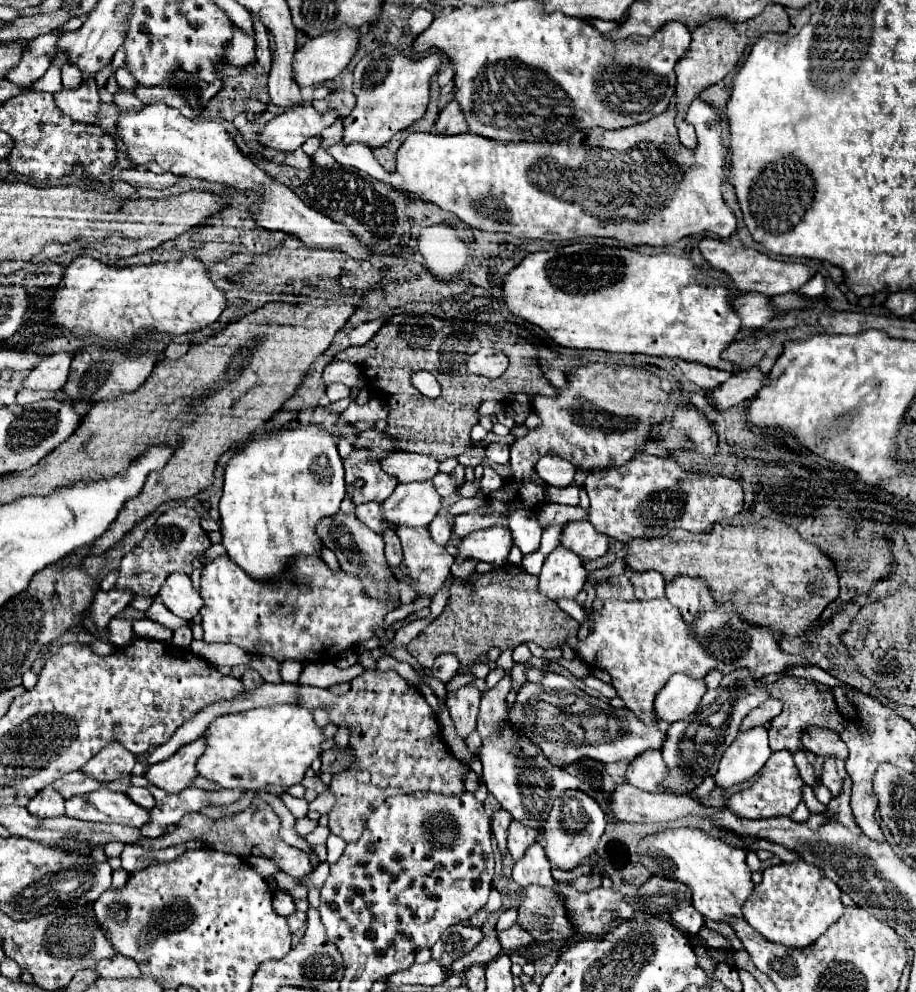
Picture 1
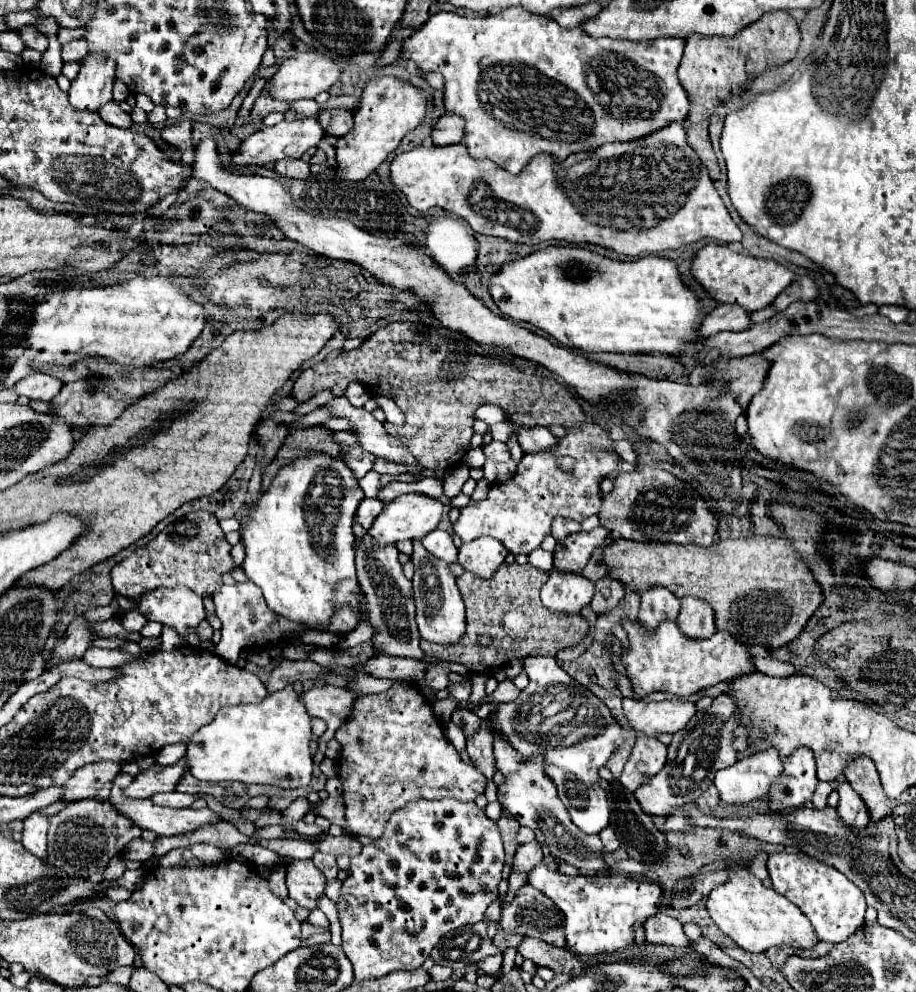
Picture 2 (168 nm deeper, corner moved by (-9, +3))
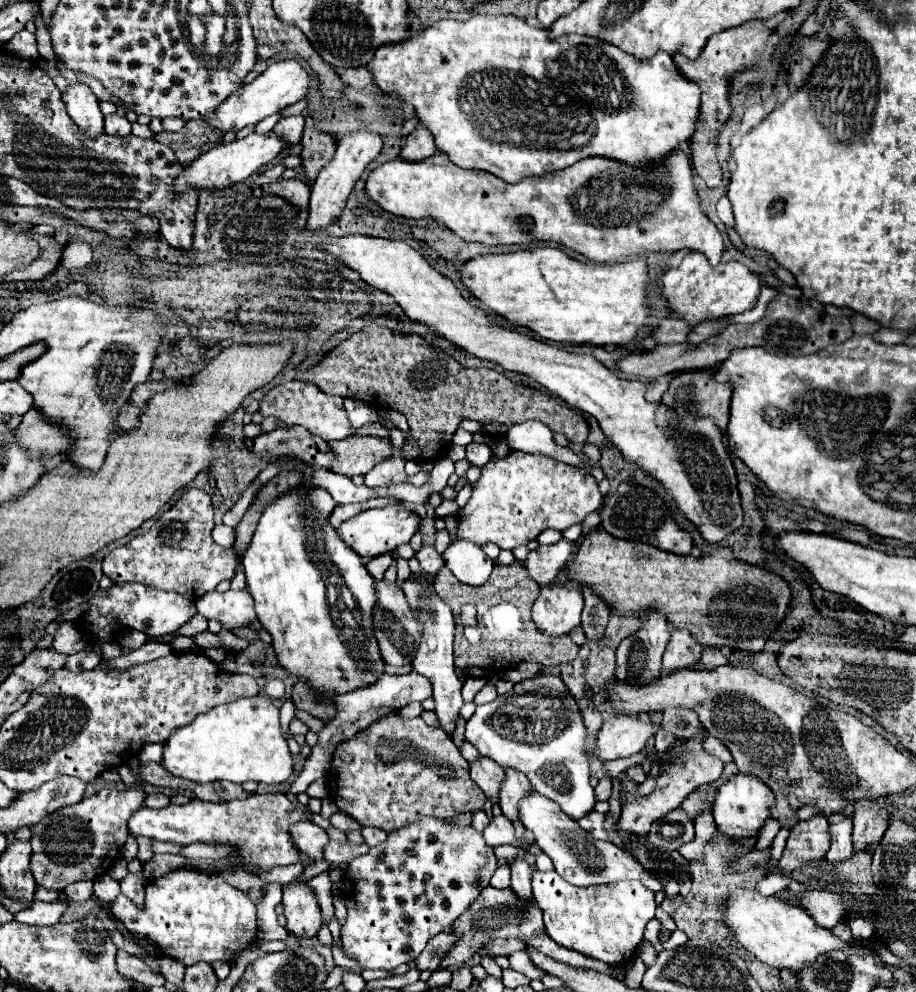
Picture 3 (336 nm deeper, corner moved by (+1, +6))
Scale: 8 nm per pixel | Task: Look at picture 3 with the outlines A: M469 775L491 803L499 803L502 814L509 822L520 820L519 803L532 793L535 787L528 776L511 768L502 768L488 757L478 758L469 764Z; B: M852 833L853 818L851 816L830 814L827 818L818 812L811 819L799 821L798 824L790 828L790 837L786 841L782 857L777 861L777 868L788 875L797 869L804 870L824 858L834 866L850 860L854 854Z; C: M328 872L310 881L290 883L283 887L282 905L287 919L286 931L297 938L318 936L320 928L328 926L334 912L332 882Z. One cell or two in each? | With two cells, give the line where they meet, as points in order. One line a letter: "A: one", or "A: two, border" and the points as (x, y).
A: two, border (505, 768), (504, 780), (498, 791), (499, 802)
B: two, border (827, 818), (830, 843), (825, 858)
C: two, border (307, 883), (315, 896), (323, 925)

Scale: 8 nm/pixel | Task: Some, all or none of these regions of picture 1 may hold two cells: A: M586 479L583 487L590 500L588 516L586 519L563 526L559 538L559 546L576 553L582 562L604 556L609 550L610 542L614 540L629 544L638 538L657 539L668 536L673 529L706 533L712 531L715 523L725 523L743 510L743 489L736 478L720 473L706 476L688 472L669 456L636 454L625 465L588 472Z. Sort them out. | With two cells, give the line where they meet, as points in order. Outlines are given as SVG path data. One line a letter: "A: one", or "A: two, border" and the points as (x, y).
A: two, border (586, 517), (599, 532), (602, 532), (611, 540)

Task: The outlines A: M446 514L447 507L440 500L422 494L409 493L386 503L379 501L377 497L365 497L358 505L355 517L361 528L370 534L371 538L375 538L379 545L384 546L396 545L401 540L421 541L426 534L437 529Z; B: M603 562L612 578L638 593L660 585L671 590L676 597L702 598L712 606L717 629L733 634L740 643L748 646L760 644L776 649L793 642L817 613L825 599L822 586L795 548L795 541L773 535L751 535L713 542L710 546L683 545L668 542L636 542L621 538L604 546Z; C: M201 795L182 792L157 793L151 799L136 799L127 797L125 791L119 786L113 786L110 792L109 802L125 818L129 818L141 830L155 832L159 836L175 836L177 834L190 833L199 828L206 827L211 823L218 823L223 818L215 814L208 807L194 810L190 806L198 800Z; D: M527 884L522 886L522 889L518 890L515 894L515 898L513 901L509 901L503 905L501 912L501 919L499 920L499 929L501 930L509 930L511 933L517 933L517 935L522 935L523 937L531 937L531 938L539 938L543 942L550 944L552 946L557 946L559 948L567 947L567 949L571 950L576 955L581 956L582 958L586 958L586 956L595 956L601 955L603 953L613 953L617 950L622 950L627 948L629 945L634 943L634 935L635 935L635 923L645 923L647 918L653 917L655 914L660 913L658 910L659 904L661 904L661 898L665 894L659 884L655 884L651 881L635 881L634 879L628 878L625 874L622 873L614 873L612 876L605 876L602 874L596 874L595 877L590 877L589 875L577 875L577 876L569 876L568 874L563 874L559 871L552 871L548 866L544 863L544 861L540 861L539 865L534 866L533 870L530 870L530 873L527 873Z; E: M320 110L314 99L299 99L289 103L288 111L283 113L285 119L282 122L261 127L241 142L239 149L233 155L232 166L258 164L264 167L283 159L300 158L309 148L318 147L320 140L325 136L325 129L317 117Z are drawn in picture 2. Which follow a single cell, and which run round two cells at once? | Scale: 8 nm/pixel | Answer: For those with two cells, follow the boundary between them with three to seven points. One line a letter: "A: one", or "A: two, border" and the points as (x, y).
A: two, border (384, 503), (381, 511), (365, 531)
B: one
C: two, border (150, 799), (158, 805), (175, 808), (189, 807)
D: two, border (527, 883), (539, 889), (561, 911), (566, 946)
E: two, border (316, 117), (309, 116), (285, 120)

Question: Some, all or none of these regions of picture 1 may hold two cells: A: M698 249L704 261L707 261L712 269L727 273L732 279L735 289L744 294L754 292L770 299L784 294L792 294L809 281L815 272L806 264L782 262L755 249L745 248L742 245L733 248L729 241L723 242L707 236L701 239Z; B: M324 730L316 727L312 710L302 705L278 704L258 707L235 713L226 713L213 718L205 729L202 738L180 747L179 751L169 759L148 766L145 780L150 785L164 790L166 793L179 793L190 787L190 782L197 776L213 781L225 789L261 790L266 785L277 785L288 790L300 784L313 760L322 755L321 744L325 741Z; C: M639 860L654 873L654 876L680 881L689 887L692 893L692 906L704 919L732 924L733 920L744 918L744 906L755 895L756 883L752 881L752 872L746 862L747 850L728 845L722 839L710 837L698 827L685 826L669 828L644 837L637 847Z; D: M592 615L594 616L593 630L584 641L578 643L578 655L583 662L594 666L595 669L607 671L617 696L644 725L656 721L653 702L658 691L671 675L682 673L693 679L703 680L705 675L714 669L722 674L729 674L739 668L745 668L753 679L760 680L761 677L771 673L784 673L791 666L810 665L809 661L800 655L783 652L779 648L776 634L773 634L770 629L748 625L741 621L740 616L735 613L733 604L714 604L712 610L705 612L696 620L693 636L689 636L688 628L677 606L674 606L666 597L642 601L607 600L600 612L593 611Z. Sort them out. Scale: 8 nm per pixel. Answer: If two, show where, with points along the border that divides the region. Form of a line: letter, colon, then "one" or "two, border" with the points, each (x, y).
A: one
B: two, border (203, 737), (204, 750), (194, 764), (198, 775)
C: one
D: one

